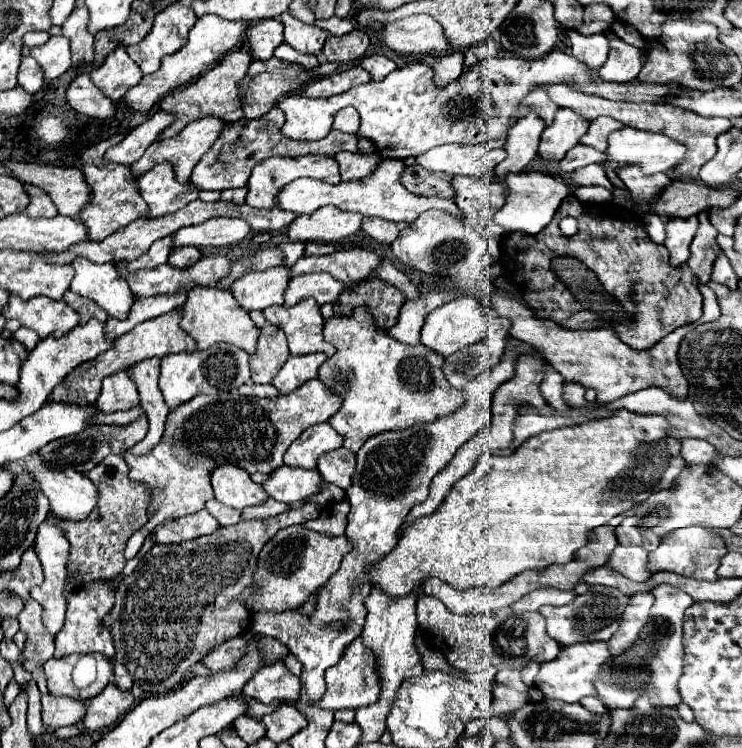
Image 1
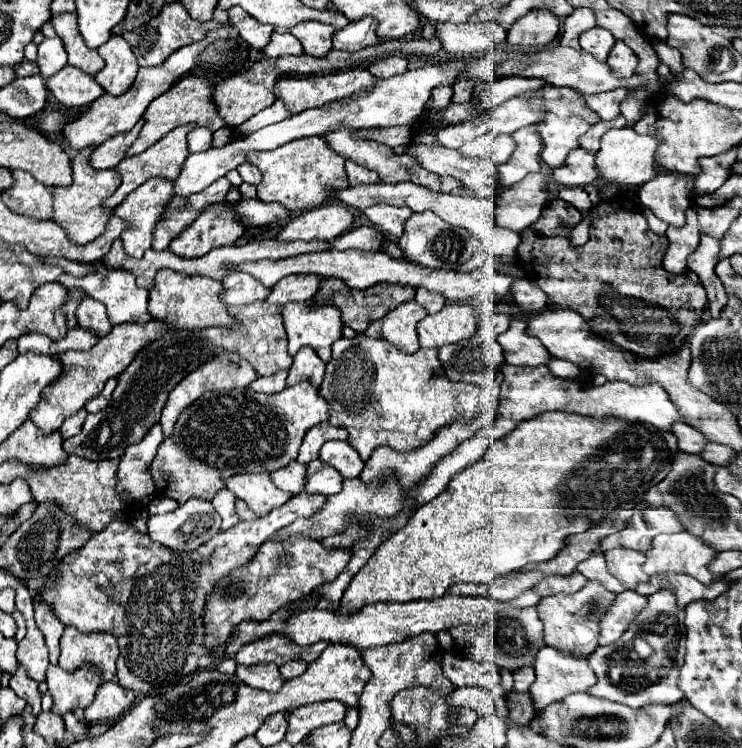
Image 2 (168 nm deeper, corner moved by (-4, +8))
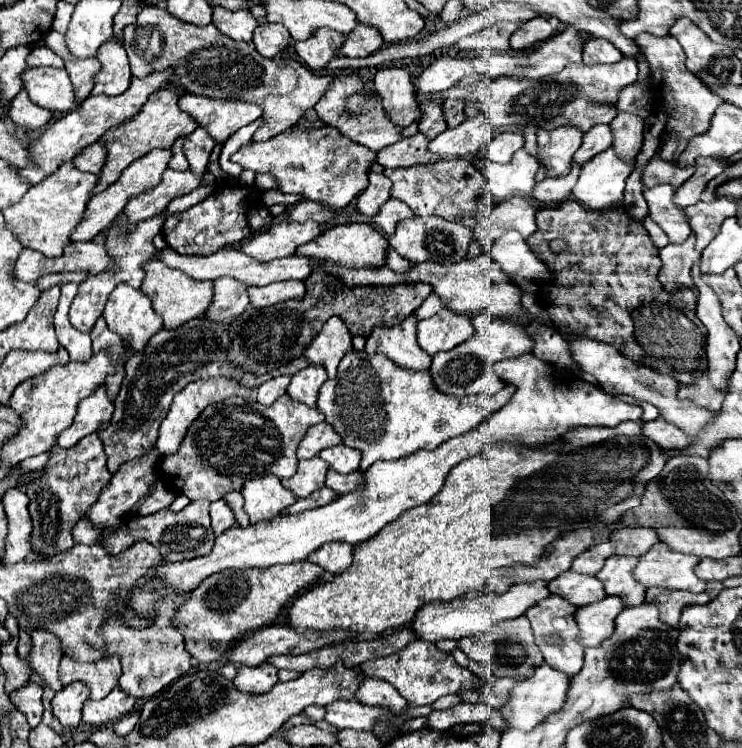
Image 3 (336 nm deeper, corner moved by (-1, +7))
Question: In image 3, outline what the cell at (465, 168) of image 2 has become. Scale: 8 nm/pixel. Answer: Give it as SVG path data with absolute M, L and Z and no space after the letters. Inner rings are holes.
M416 133L378 151L376 163L380 163L382 167L412 167L412 165L426 165L430 161L440 161L440 157L432 155L426 147L428 137L424 133Z

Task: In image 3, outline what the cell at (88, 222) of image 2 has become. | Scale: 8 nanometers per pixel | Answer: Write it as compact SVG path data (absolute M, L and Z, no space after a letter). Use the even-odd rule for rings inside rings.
M70 161L62 163L56 173L46 177L42 183L30 187L22 197L22 201L2 211L4 225L6 229L10 229L10 233L14 233L14 237L18 237L18 241L24 247L36 249L46 257L60 257L64 247L70 243L70 233L84 215L86 203L96 183L98 183L96 175L78 171Z

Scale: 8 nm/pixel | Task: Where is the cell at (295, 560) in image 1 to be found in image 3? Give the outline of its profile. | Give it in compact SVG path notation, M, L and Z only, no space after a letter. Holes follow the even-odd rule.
M310 561L266 569L222 571L202 581L202 585L190 593L188 601L176 611L172 623L184 635L186 651L200 663L212 663L220 659L240 635L272 623L288 601L292 601L308 585L316 583L322 575L324 571Z

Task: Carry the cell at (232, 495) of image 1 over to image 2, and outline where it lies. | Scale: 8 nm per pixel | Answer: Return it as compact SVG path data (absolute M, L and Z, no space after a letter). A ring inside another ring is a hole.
M237 474L225 480L225 488L229 488L237 498L241 498L253 512L259 516L269 514L273 508L285 504L293 494L279 490L269 474Z

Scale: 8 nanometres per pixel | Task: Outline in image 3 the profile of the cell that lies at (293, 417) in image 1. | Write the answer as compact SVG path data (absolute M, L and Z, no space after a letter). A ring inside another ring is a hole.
M282 395L270 407L256 401L244 401L230 397L222 403L214 403L188 429L180 451L160 461L160 473L164 483L194 499L218 501L230 491L242 491L244 481L250 477L276 475L288 479L296 473L296 447L306 435L308 427L324 421L318 409L310 409L304 403L294 401L290 395Z

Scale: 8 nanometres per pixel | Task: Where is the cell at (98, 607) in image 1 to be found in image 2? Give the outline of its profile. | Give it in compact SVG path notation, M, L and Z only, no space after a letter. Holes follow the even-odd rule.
M65 628L65 634L61 636L61 656L59 656L59 666L63 670L75 670L81 664L89 662L95 664L103 680L113 680L115 678L115 660L119 656L117 640L113 634L105 632L77 632L75 628Z

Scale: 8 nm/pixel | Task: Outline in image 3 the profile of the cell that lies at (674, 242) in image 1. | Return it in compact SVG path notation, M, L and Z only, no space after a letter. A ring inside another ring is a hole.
M690 235L684 243L670 243L664 249L660 249L662 269L658 273L658 279L666 293L674 293L680 287L694 289L692 281L692 267L700 261L700 255L694 249L696 237Z

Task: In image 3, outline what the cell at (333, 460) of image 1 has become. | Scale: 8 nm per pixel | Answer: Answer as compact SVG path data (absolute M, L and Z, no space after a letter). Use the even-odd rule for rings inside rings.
M346 445L326 447L324 451L320 451L318 457L324 459L334 471L344 473L344 475L352 473L352 471L358 471L358 465L360 465L360 453L358 453L358 449L350 449Z

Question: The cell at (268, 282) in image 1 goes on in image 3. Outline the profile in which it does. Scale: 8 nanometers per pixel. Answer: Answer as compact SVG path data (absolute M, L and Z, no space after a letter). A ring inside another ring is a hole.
M232 277L216 279L212 291L214 291L212 303L204 313L208 321L228 321L232 317L238 317L248 305L246 285Z

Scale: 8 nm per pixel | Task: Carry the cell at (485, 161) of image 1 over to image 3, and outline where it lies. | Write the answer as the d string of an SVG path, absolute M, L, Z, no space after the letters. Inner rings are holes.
M500 133L486 145L486 161L510 163L512 155L524 147L524 135L520 133Z

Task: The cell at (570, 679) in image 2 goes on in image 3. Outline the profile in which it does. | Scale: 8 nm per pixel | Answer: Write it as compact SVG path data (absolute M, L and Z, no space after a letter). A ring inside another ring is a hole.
M542 663L532 677L522 679L520 683L516 683L516 687L510 691L510 699L508 703L500 709L508 727L514 729L522 729L522 731L530 731L534 729L538 723L542 723L548 715L556 713L558 709L562 709L564 699L566 699L566 691L570 687L570 675L560 673L552 667L548 667L546 663Z

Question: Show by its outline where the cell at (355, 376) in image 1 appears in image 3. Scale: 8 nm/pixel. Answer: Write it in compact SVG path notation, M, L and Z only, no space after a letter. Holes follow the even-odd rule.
M354 351L342 359L336 379L326 381L322 385L320 397L318 397L318 409L324 413L326 423L330 423L338 431L344 445L362 451L360 469L366 471L374 461L400 459L400 457L416 453L418 449L436 449L446 439L474 429L490 413L502 409L510 401L512 393L514 393L514 385L506 385L500 393L490 397L490 405L484 409L482 395L478 395L478 397L448 397L434 387L428 371L402 369L402 367L394 365L384 355L368 357L364 351Z

